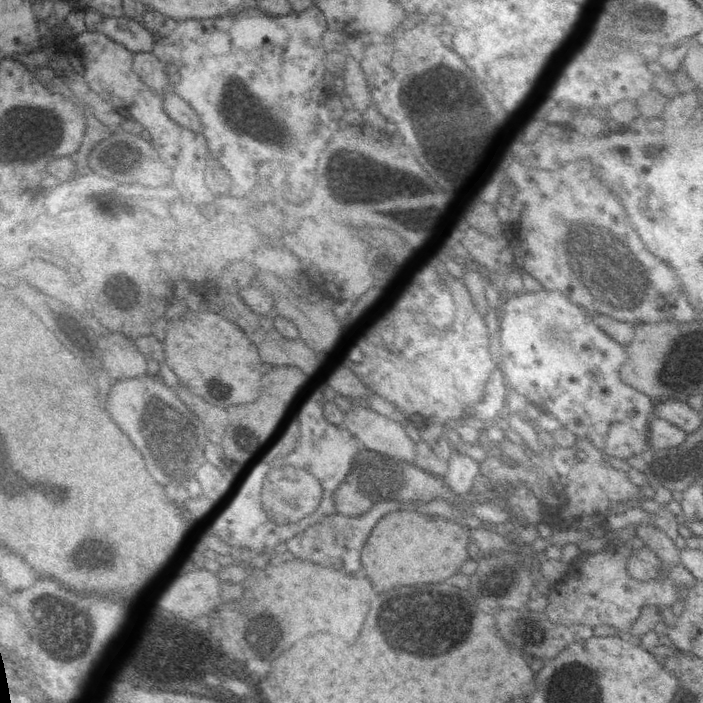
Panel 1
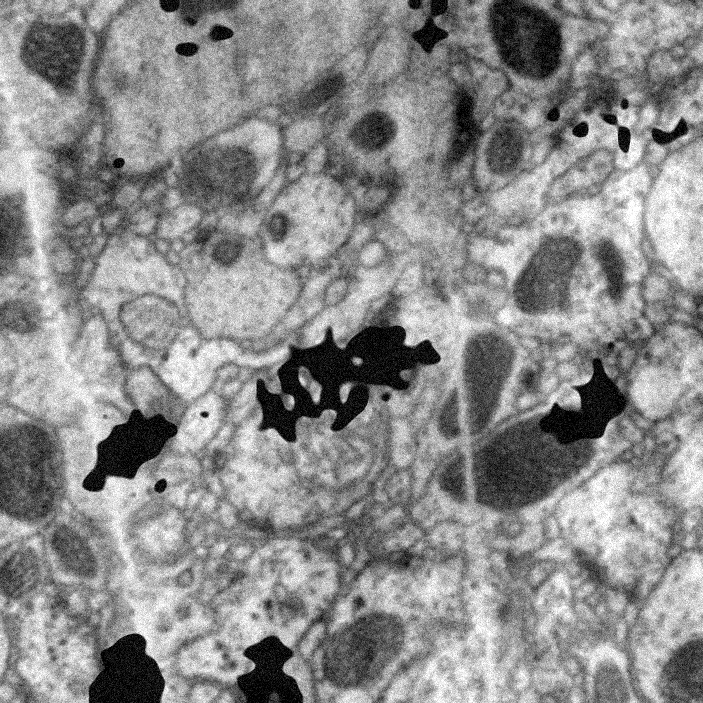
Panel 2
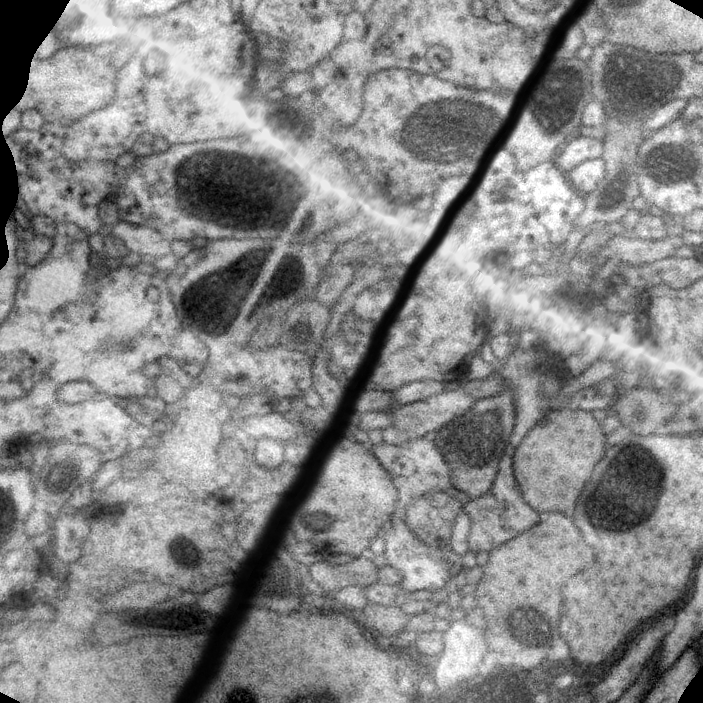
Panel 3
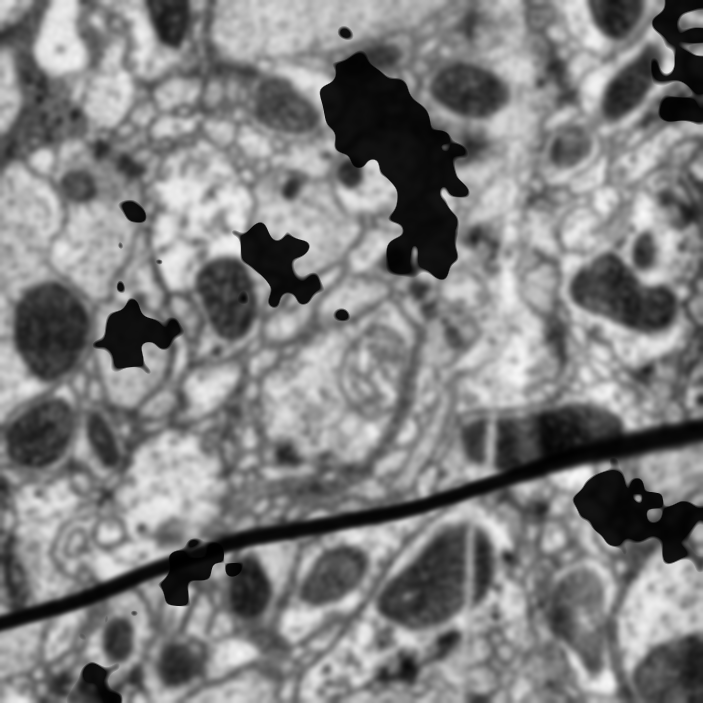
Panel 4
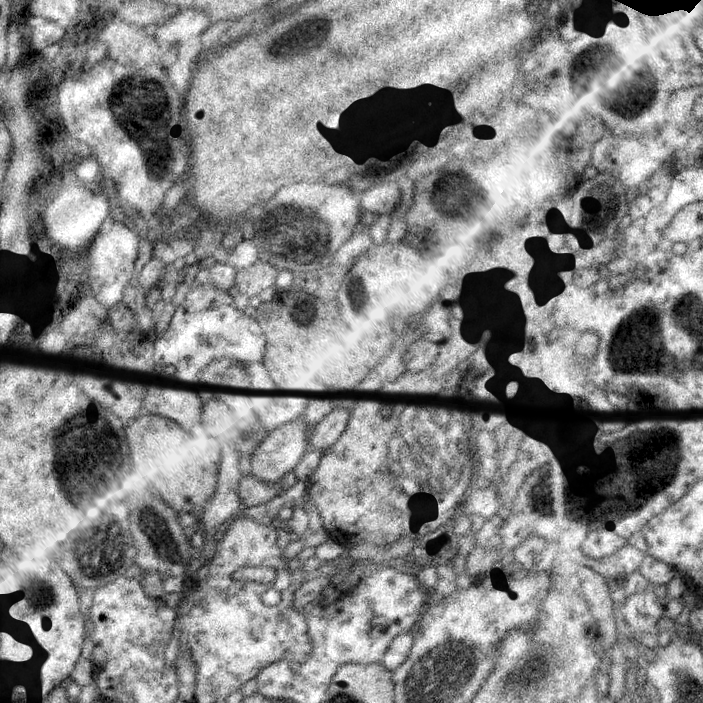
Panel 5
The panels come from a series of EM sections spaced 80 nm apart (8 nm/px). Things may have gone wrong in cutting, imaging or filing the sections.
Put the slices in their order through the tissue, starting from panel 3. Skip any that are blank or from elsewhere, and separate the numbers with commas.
3, 1, 2, 5, 4

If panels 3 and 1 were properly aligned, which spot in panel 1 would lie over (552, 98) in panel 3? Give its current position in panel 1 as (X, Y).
(699, 362)

